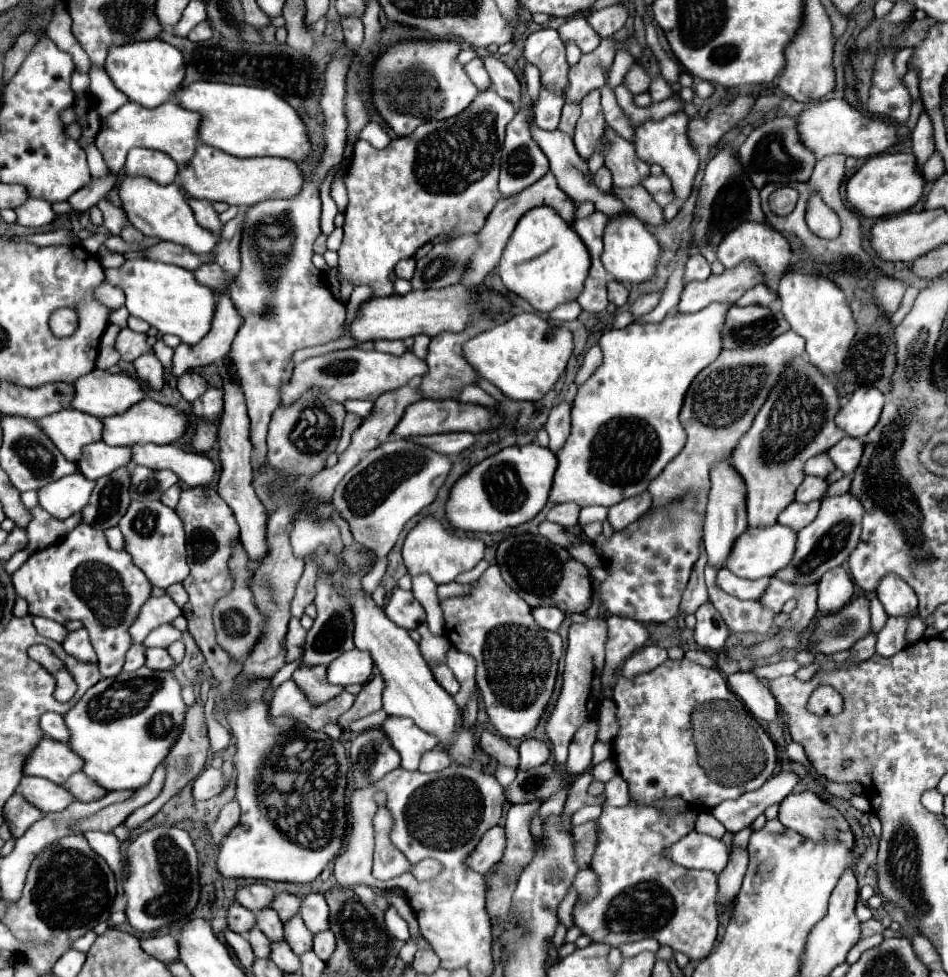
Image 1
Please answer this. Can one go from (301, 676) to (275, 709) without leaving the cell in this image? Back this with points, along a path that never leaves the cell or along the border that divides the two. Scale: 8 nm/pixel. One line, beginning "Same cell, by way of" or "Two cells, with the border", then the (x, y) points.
Two cells, with the border (292, 679), (297, 684), (297, 687), (304, 691), (306, 698), (316, 705), (328, 703), (345, 689)

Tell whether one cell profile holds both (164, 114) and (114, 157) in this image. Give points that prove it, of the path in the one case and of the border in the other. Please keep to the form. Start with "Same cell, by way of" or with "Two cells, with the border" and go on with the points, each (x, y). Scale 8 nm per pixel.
Same cell, by way of (134, 129), (113, 144)

